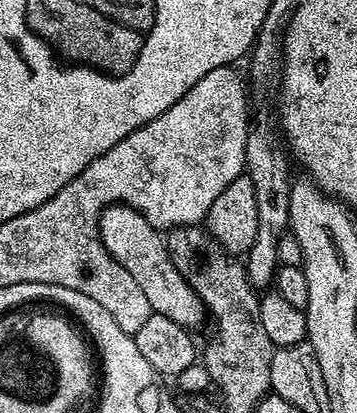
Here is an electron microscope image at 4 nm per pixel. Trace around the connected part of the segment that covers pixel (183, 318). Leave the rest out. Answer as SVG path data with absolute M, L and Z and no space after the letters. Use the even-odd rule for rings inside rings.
M126 204L107 206L99 216L99 239L103 241L109 256L113 256L113 260L117 260L117 264L121 264L121 268L125 268L133 280L137 280L153 314L164 314L169 316L169 320L188 328L202 324L205 319L203 302L197 292L193 292L185 276L177 272L167 251L164 235L153 224L149 224L149 220L145 220L140 210L134 210Z

